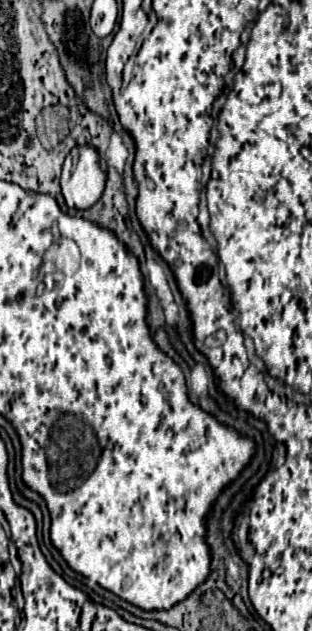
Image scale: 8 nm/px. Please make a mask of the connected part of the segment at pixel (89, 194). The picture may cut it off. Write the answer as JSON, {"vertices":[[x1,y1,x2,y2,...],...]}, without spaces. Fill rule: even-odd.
{"vertices":[[74,147,62,167,60,187,70,209,90,209,102,195,106,173,100,169,94,147]]}

